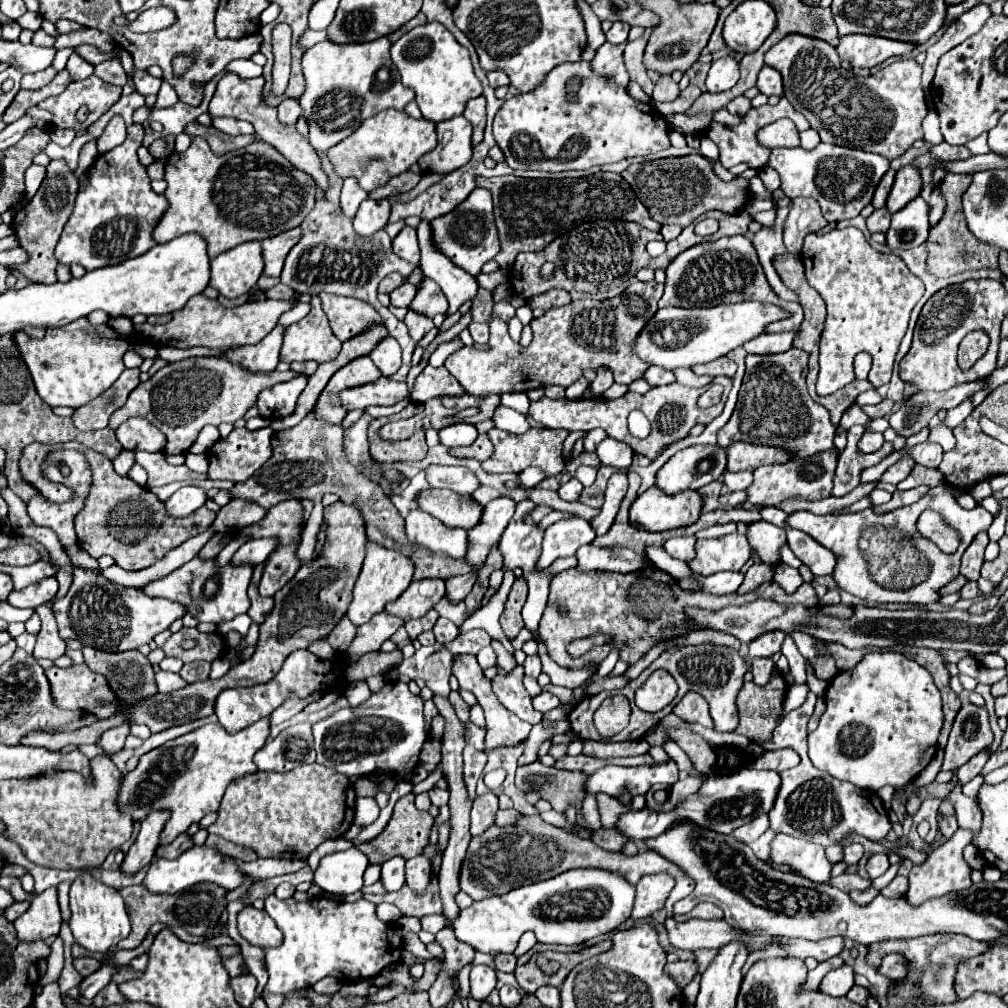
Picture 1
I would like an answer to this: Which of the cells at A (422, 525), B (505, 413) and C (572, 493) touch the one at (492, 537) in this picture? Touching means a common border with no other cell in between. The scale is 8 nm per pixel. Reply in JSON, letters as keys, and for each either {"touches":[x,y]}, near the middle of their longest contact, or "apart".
{"A":{"touches":[467,544]},"B":"apart","C":"apart"}

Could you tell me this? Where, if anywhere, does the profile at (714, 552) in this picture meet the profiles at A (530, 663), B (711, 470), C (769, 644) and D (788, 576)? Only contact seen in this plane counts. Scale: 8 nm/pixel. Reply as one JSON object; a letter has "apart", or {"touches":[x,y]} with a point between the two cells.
{"A":"apart","B":"apart","C":"apart","D":"apart"}

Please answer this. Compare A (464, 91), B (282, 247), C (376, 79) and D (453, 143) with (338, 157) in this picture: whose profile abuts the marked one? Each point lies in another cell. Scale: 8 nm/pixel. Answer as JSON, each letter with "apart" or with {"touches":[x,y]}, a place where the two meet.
{"A":{"touches":[429,120]},"B":"apart","C":{"touches":[362,122]},"D":{"touches":[434,147]}}

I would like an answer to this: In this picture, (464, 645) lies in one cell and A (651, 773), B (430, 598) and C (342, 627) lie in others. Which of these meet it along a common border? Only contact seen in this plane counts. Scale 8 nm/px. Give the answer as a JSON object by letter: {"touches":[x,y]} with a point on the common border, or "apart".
{"A":"apart","B":"apart","C":"apart"}

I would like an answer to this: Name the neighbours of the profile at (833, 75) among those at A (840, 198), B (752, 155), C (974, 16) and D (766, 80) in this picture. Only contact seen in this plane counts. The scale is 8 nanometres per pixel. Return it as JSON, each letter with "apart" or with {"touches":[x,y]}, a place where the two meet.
{"A":{"touches":[856,148]},"B":{"touches":[797,110]},"C":{"touches":[921,77]},"D":{"touches":[780,74]}}

